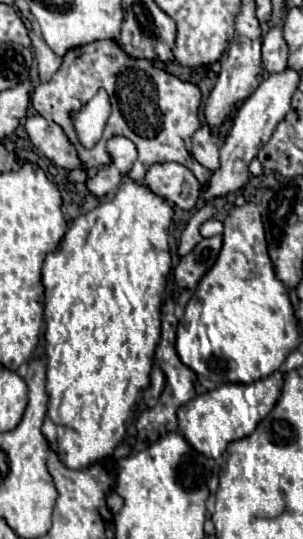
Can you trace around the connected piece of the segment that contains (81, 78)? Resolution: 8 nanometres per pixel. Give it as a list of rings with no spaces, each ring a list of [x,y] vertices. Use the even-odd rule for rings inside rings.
[[[108,39],[108,41],[94,41],[76,49],[70,49],[64,55],[64,61],[60,69],[52,75],[48,83],[40,83],[34,87],[32,95],[32,105],[34,109],[44,117],[60,125],[68,137],[68,141],[74,145],[78,159],[84,163],[86,169],[96,169],[100,165],[110,163],[110,157],[106,153],[106,141],[112,135],[124,135],[130,141],[134,141],[138,149],[138,159],[134,161],[128,177],[134,181],[142,181],[146,175],[146,169],[154,163],[166,163],[166,161],[176,161],[186,165],[196,179],[202,183],[202,187],[208,183],[212,171],[194,161],[194,157],[188,151],[188,143],[192,139],[192,133],[200,127],[198,119],[198,109],[202,101],[202,93],[198,85],[180,81],[176,75],[166,73],[164,69],[154,67],[146,59],[136,59],[136,57],[126,57],[122,53],[122,47]],[[100,89],[106,89],[110,95],[110,105],[112,113],[108,117],[106,129],[102,139],[98,141],[96,147],[84,149],[80,141],[76,139],[74,127],[70,113],[78,111],[86,101],[90,101]]]

